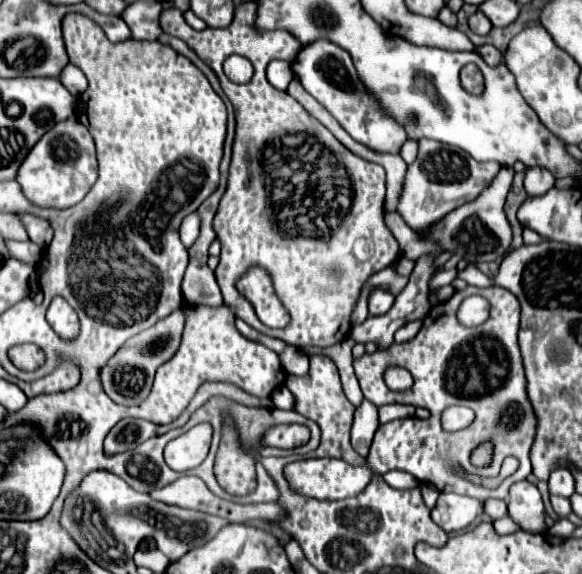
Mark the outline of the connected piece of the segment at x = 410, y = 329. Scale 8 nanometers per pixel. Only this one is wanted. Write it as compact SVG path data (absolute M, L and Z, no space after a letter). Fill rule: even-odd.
M415 320L415 322L407 322L403 324L397 332L395 332L395 342L397 344L403 344L403 342L409 342L421 328L421 320Z

